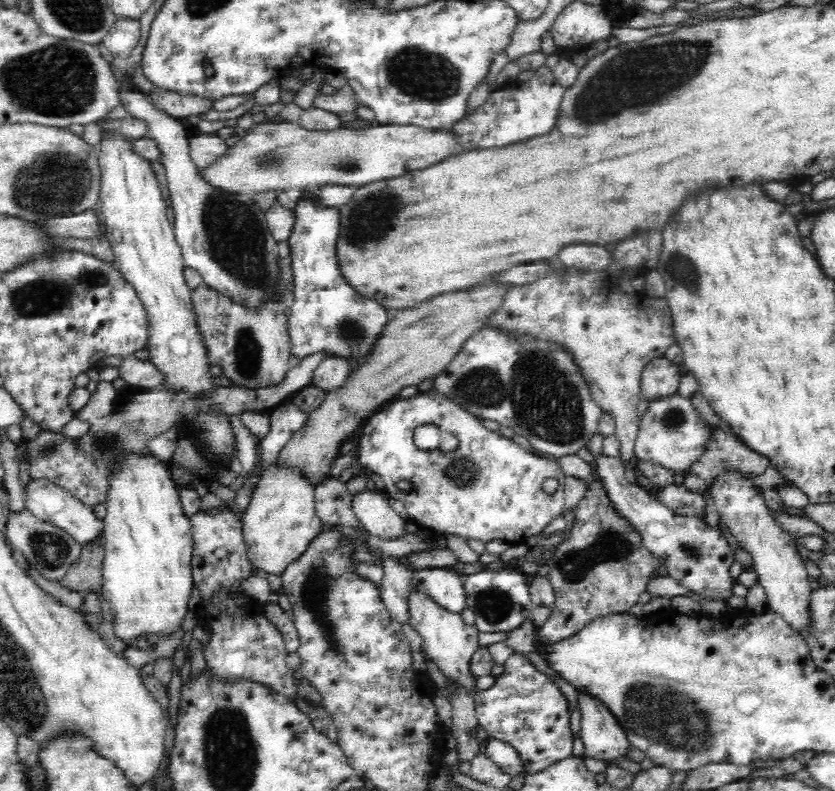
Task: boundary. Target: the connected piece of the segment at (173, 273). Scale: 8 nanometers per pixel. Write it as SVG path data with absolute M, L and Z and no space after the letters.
M103 130L96 143L98 167L100 167L101 189L99 192L100 215L104 219L105 232L116 256L116 264L124 278L135 288L147 316L147 350L149 361L166 376L166 388L171 391L188 391L192 395L208 394L214 382L208 374L208 356L203 336L198 332L197 317L186 285L182 268L185 266L181 248L178 247L174 231L166 217L166 203L162 199L160 184L149 160L142 158L133 149L134 140L128 140L121 132Z

